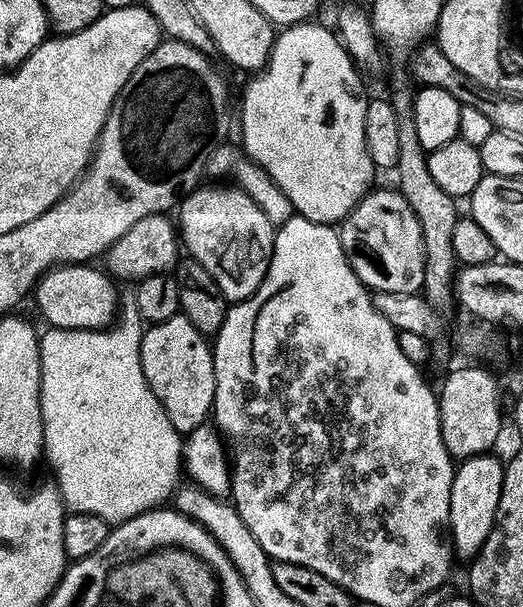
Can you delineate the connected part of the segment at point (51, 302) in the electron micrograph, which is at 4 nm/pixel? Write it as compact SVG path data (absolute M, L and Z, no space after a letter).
M60 265L49 270L37 282L34 296L48 325L75 331L98 331L113 322L111 319L116 315L117 284L101 271L95 271L92 265Z

